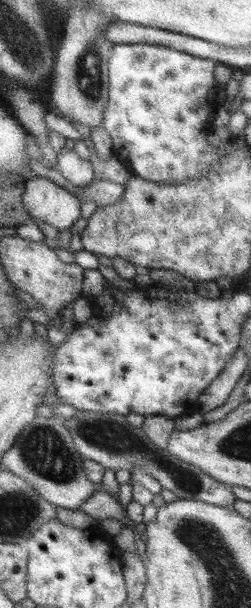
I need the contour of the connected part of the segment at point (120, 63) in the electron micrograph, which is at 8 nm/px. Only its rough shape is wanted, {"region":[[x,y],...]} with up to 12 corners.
{"region":[[114,44],[103,126],[157,185],[199,178],[218,62]]}

